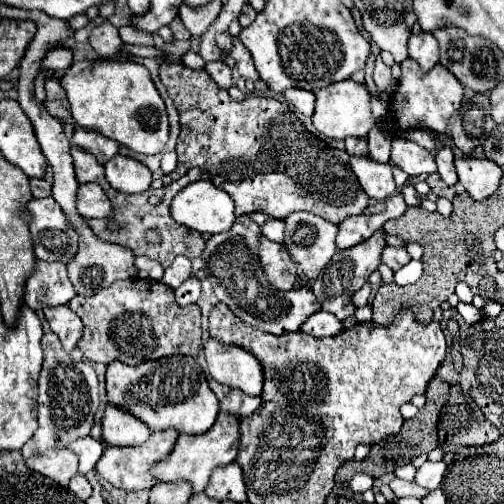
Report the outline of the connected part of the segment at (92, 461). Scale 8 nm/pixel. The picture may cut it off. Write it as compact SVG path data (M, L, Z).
M92 436L86 438L76 438L74 442L68 444L68 448L80 458L80 472L86 474L96 466L96 460L102 456L104 448L98 440L94 440Z

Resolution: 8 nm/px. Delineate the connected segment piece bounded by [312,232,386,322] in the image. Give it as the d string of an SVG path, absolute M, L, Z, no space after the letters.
M376 232L372 238L368 238L364 244L358 244L356 248L348 248L348 250L338 250L328 268L324 268L324 272L318 276L318 280L312 284L312 292L316 292L316 298L320 300L322 304L322 310L334 314L338 320L346 320L350 316L354 316L356 312L356 306L352 302L352 296L356 290L360 290L370 274L380 266L380 254L382 254L382 248L386 246L384 242L384 232Z

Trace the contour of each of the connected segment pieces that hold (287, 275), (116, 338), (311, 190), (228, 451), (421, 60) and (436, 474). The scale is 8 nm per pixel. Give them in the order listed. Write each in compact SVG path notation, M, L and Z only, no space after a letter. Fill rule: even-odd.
M262 236L260 240L260 262L266 278L280 290L290 290L296 282L296 264L288 256L282 244L270 242Z
M122 280L116 282L98 294L90 298L74 296L72 302L68 304L84 322L84 336L78 342L78 348L82 350L84 358L92 362L102 362L108 364L112 360L120 360L124 364L140 364L146 360L156 360L162 356L174 356L174 354L184 354L184 356L198 356L200 350L200 308L196 304L190 306L178 306L174 300L174 290L162 282L156 280Z
M166 62L160 66L160 80L180 112L180 136L176 146L178 166L172 174L166 174L162 178L164 186L172 184L190 168L198 166L210 172L212 182L234 198L236 216L264 212L270 218L284 220L292 212L306 210L316 216L322 216L332 224L340 224L342 220L362 214L368 208L370 200L360 188L348 164L344 142L330 140L316 130L310 132L286 102L260 94L248 94L242 102L236 102L226 90L216 86L216 82L206 70L192 70L174 62Z
M218 414L218 420L210 428L210 432L204 432L204 436L178 436L172 452L156 462L152 466L152 476L156 482L174 482L174 480L186 480L192 484L192 492L200 494L208 486L208 480L216 468L228 466L236 460L238 454L238 420L236 416Z
M412 34L408 40L408 54L412 60L416 60L420 64L420 68L424 72L428 72L430 68L434 68L438 64L438 56L440 56L440 48L438 42L432 34Z
M424 462L416 472L416 484L426 490L436 490L444 478L446 464L444 462Z

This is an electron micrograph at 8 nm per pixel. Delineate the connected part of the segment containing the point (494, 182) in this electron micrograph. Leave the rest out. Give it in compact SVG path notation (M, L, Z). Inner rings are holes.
M456 158L458 182L466 188L466 192L478 202L492 196L502 180L502 168L492 164L492 160L478 158Z

